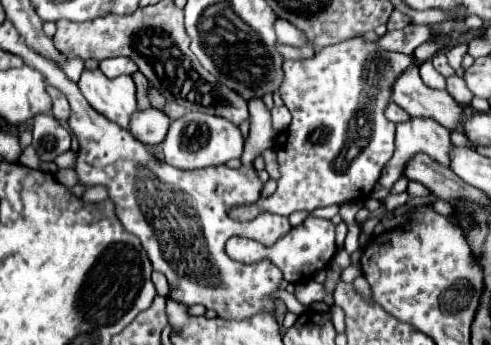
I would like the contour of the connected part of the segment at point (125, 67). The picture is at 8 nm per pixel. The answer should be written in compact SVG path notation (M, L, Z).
M114 57L114 59L104 59L100 61L100 69L102 73L106 73L106 77L118 77L118 75L132 75L138 71L136 63L128 57Z

